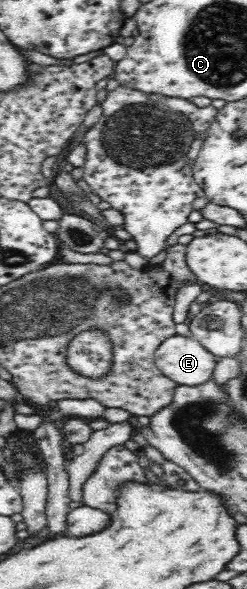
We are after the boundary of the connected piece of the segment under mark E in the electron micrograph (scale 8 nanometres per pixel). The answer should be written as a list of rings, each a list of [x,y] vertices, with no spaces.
[[[177,334],[159,345],[154,360],[163,375],[173,382],[193,387],[211,379],[219,359],[195,338]]]

